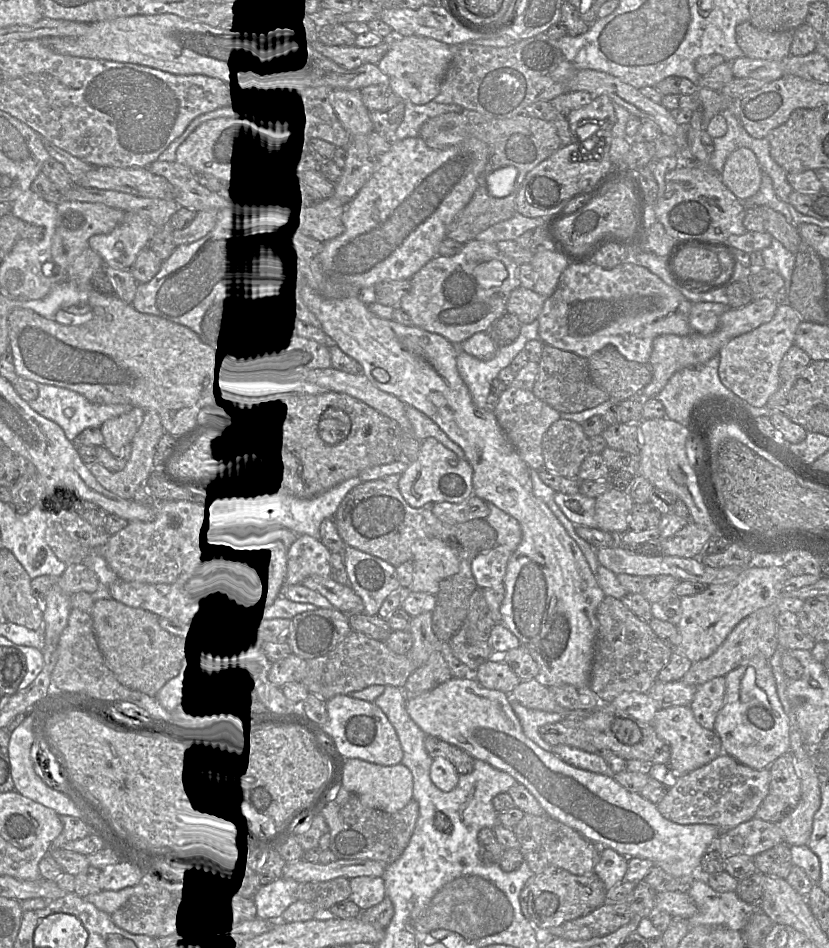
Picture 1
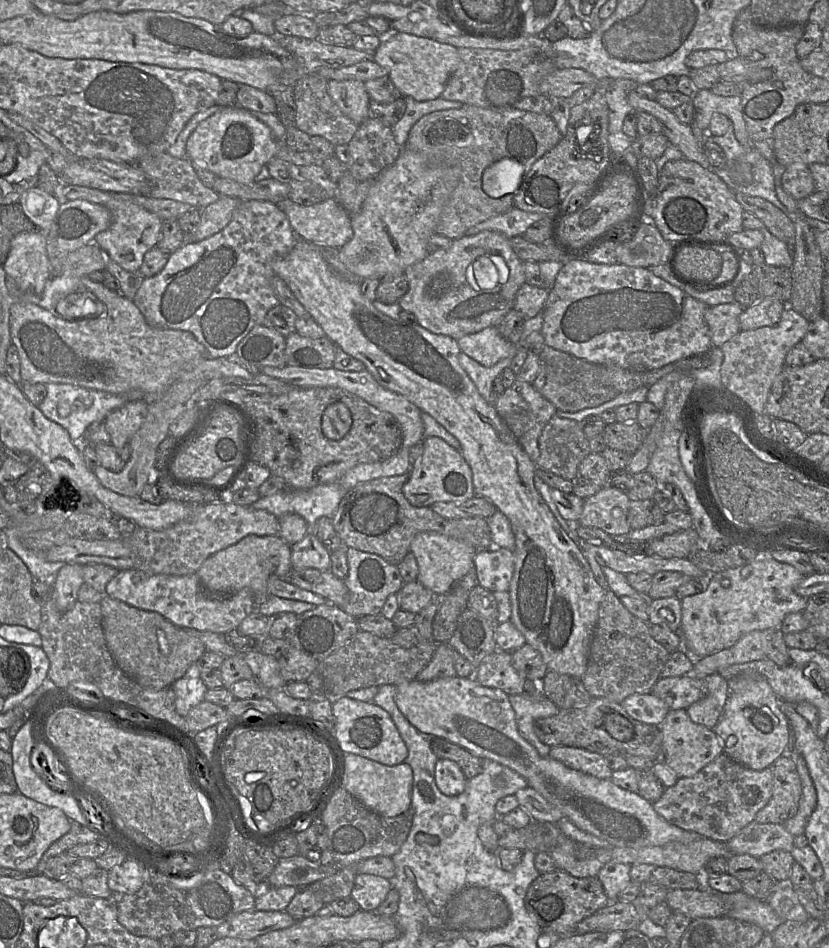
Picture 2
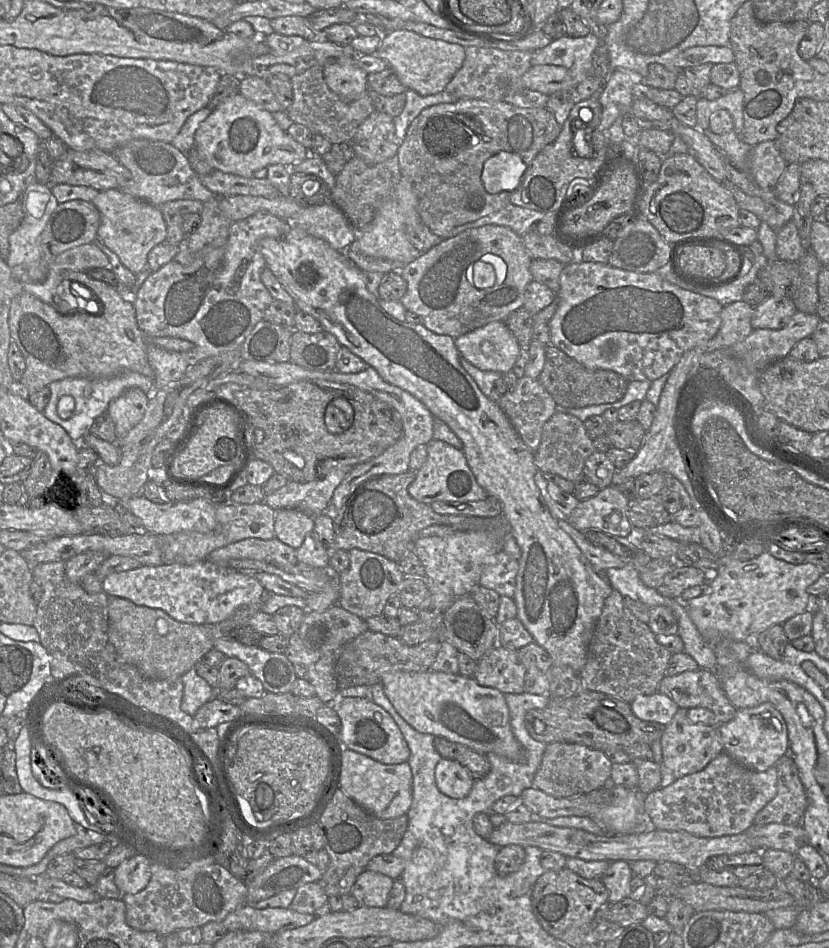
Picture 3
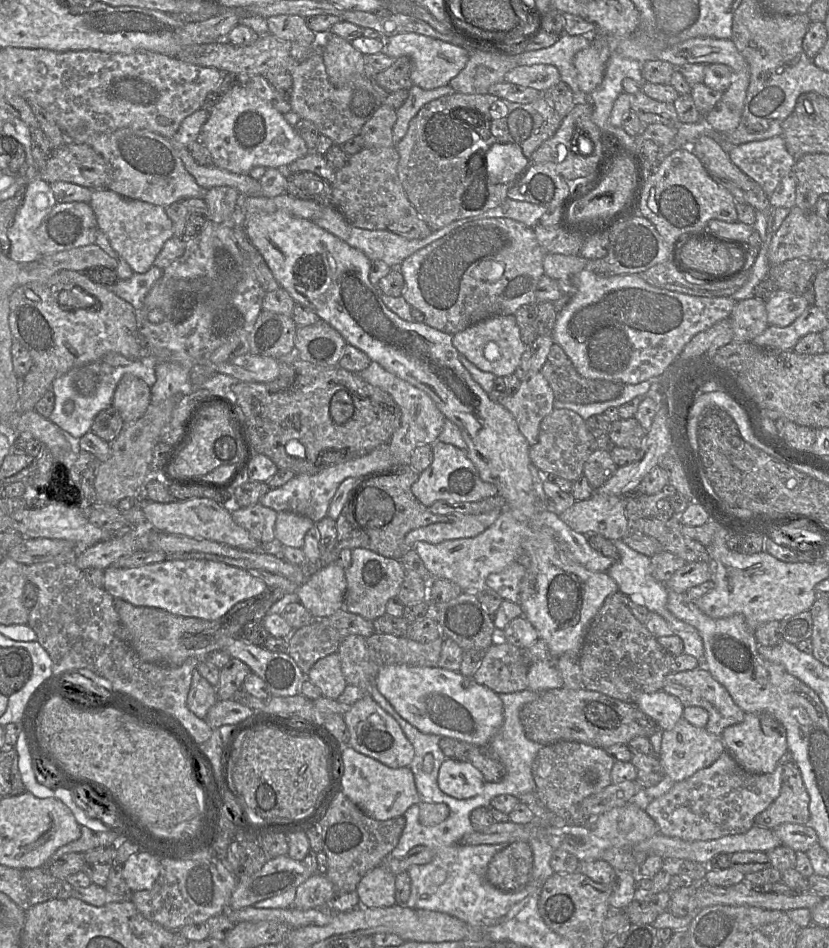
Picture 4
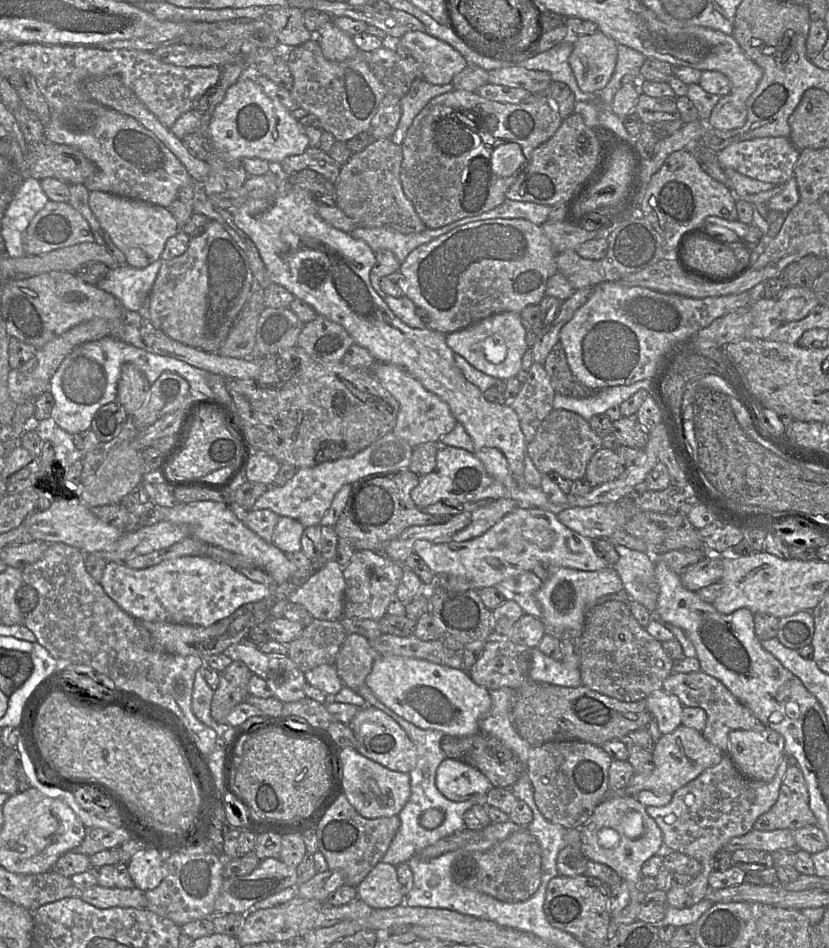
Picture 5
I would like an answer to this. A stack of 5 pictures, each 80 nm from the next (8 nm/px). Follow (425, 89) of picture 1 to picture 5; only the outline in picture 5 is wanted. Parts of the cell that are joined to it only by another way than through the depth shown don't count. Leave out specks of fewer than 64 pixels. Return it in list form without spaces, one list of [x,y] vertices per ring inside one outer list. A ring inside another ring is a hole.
[[[411,31],[398,41],[417,54],[420,77],[431,84],[451,83],[453,77],[467,66],[460,52],[426,32]]]

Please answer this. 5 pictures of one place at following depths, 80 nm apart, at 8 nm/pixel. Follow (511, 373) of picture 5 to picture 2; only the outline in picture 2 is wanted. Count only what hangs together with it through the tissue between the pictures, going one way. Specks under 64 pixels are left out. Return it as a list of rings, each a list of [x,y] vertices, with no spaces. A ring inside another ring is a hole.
[[[496,326],[465,335],[457,340],[457,344],[463,353],[485,367],[514,357],[517,352],[517,346],[503,338]]]

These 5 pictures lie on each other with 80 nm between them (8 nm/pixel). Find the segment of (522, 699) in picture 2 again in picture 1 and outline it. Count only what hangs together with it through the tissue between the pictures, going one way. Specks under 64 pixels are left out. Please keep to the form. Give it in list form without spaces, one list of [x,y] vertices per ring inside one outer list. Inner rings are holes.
[[[510,697],[510,705],[518,717],[523,733],[527,738],[545,751],[551,752],[553,746],[544,741],[539,734],[539,729],[549,723],[556,723],[565,718],[564,715],[526,708]]]

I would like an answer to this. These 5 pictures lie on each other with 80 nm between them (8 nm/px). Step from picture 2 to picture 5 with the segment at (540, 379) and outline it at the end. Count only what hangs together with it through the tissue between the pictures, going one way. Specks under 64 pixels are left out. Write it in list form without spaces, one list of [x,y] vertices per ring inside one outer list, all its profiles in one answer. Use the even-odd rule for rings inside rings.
[[[560,344],[548,354],[543,366],[550,377],[553,389],[560,395],[584,399],[599,391],[585,386],[576,379],[569,368],[565,351]]]

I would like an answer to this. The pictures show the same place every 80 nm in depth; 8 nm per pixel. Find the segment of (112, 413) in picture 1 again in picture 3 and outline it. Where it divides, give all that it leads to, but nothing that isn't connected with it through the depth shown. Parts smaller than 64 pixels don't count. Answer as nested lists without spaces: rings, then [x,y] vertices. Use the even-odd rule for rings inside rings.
[[[127,371],[108,378],[68,377],[49,384],[50,400],[43,414],[59,424],[75,441],[77,449],[82,448],[82,439],[89,432],[95,418],[106,412],[109,403],[129,388],[139,388],[150,396],[154,392],[152,378],[134,371]]]

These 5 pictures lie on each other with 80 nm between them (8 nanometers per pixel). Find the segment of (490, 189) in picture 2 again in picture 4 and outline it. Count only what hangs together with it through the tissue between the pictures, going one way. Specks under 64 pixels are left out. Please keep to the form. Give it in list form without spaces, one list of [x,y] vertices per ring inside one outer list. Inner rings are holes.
[[[512,143],[494,144],[486,155],[487,175],[495,184],[513,184],[523,176],[529,159]]]

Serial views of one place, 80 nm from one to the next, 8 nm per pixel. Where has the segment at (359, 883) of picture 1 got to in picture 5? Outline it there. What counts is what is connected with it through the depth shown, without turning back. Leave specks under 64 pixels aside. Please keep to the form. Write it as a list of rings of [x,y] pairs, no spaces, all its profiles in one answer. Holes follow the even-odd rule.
[[[379,862],[357,886],[358,898],[373,909],[393,908],[405,901],[397,866]]]

